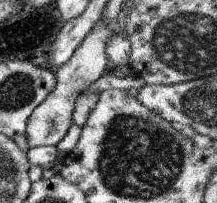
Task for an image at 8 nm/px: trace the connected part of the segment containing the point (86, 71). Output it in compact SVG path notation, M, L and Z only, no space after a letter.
M104 22L94 24L86 37L80 42L80 45L71 53L71 56L58 66L54 72L56 82L54 89L42 103L39 103L32 110L26 120L25 136L30 148L38 145L55 146L65 136L66 130L72 122L71 113L76 96L83 89L88 88L90 83L102 76L110 65L105 54L105 45L116 31L116 25L113 24L108 25Z

